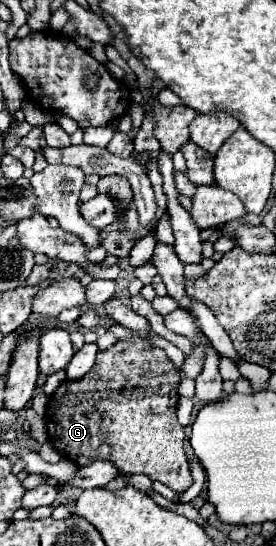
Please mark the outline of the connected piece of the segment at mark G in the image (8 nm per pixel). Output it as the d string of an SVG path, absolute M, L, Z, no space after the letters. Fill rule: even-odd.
M129 338L107 350L99 350L95 366L81 380L63 380L49 398L45 412L47 440L65 460L79 466L95 460L109 460L123 474L145 474L175 492L185 492L193 484L193 478L183 450L185 430L175 416L179 380L181 374L175 364L161 348L151 346L147 340Z

